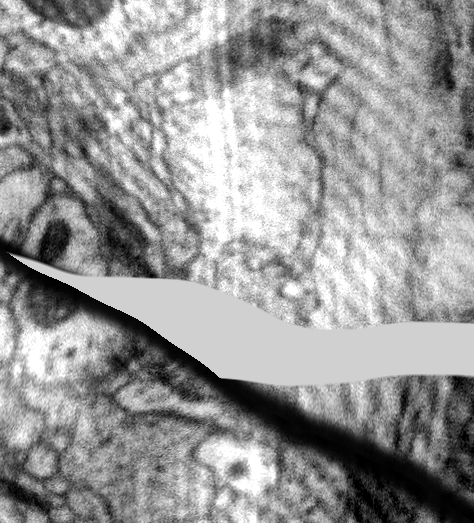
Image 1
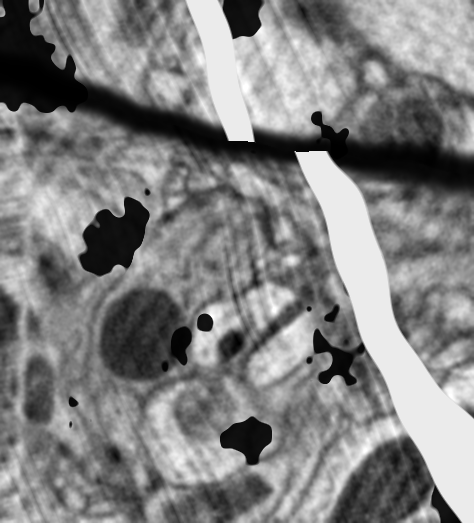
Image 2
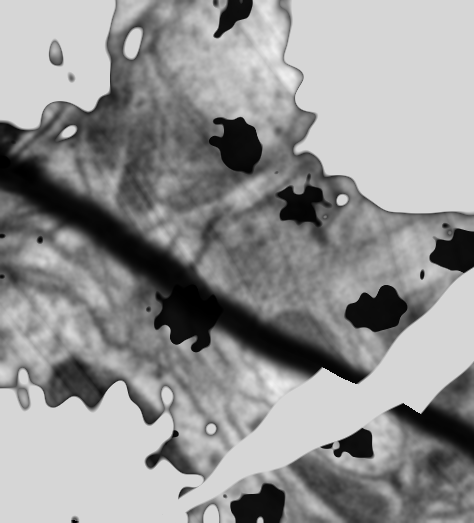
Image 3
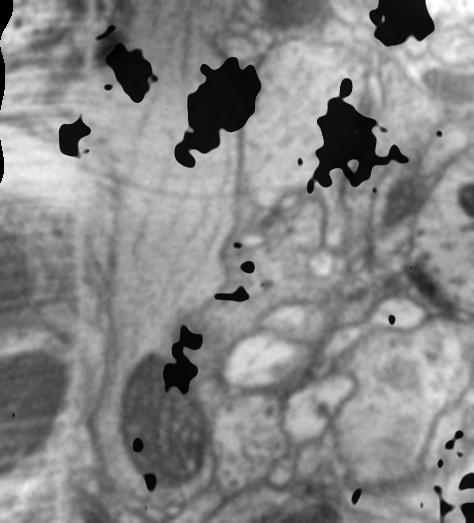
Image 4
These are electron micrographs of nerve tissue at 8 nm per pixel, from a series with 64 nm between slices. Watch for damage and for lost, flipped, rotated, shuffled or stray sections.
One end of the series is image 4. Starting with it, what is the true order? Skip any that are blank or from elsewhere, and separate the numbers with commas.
4, 1, 3, 2

